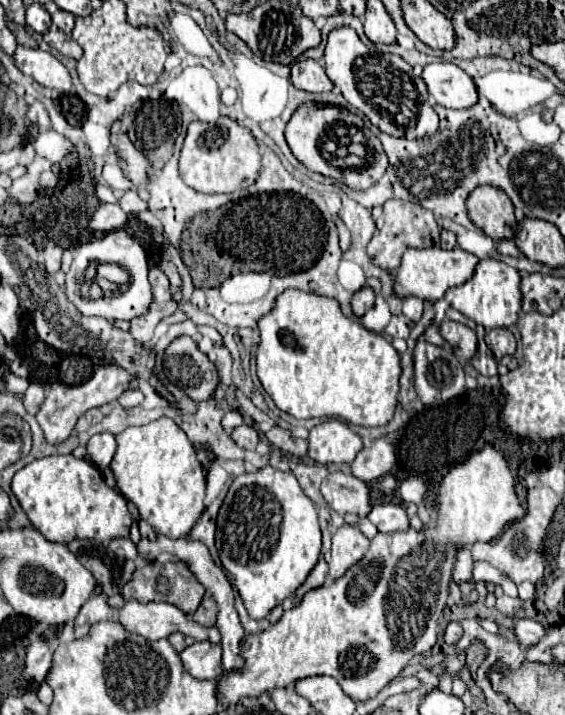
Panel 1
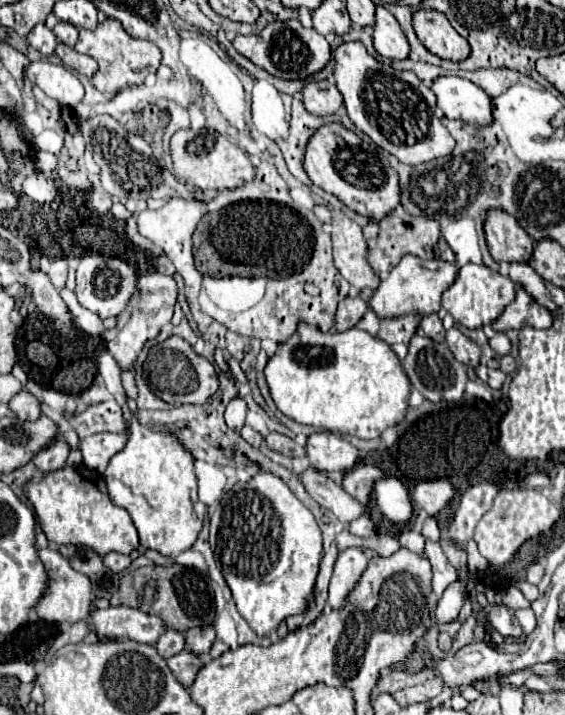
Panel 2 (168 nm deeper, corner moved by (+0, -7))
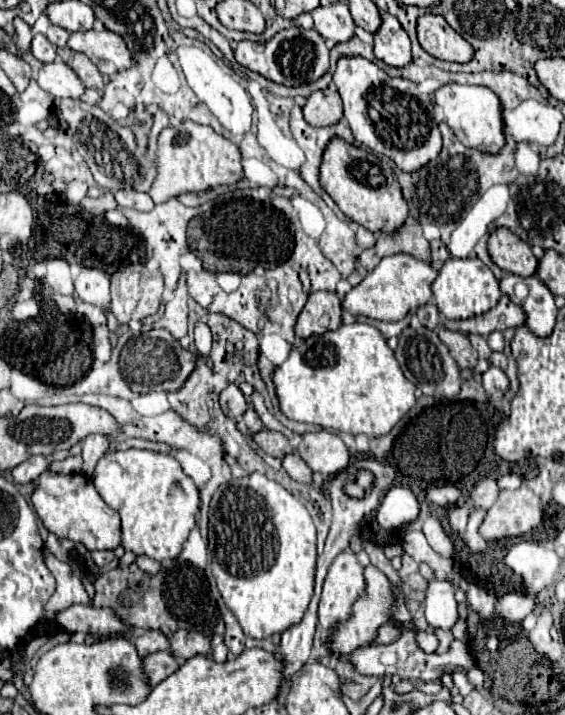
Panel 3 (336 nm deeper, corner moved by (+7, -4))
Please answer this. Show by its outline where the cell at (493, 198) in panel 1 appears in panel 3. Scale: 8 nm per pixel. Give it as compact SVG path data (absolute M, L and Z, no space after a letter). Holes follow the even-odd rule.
M498 228L488 240L488 252L492 260L510 274L532 276L538 268L538 260L532 254L530 246L514 236L506 228Z

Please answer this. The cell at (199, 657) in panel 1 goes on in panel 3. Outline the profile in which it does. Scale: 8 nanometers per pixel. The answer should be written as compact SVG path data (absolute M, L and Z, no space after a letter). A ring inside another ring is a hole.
M154 652L142 660L142 668L148 678L148 686L156 686L178 670L178 660L170 652Z

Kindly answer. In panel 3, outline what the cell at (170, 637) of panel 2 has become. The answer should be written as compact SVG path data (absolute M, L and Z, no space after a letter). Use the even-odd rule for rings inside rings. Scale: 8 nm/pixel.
M148 630L144 632L142 636L134 638L134 646L140 654L140 658L152 654L152 652L158 652L158 650L168 650L168 638L160 632L160 630Z

